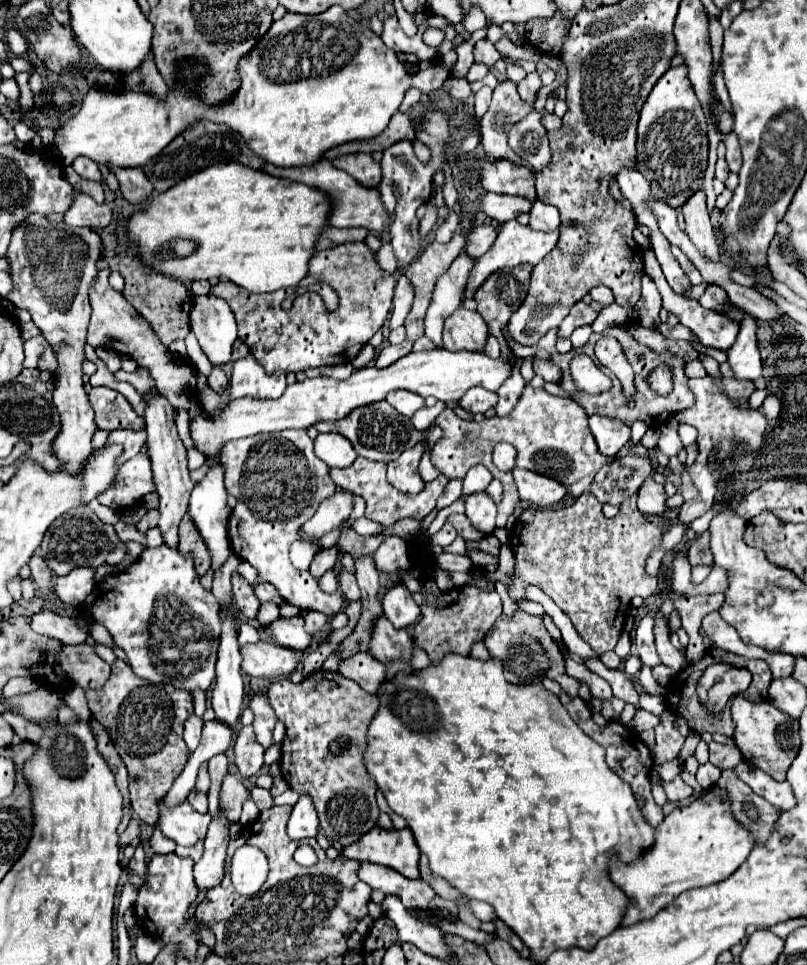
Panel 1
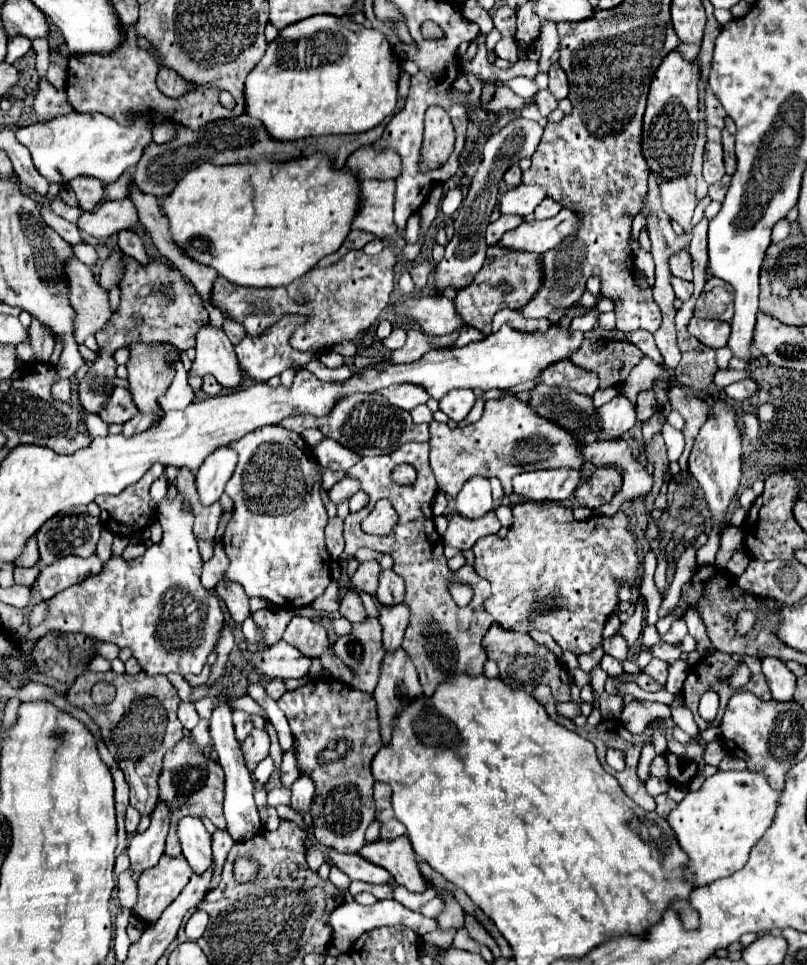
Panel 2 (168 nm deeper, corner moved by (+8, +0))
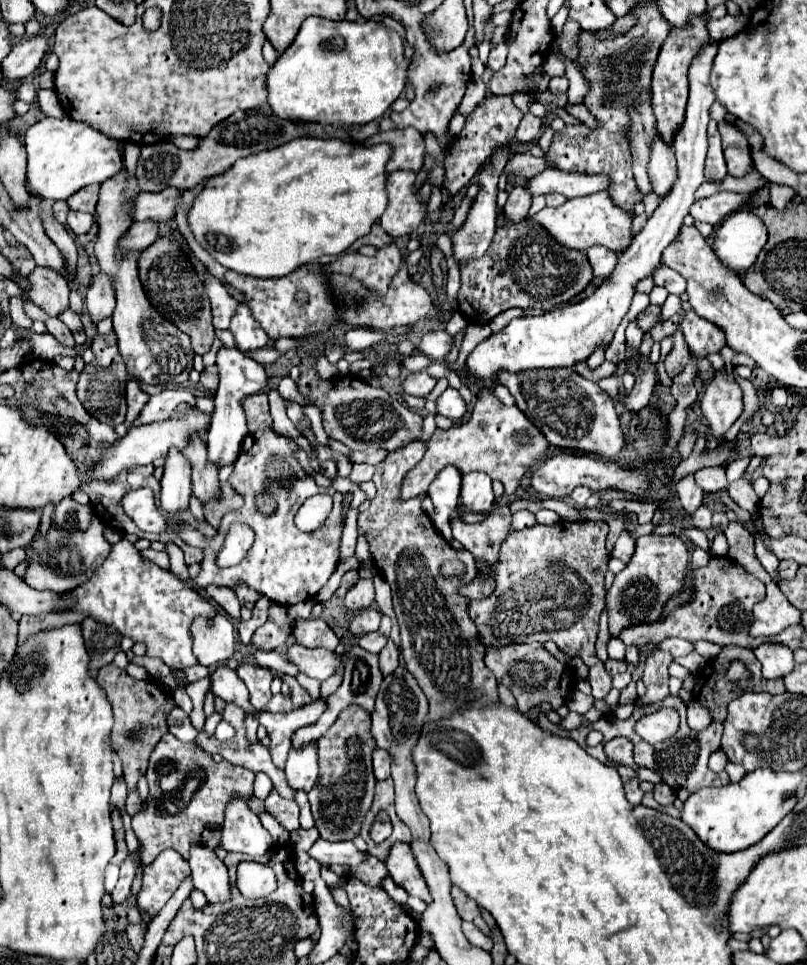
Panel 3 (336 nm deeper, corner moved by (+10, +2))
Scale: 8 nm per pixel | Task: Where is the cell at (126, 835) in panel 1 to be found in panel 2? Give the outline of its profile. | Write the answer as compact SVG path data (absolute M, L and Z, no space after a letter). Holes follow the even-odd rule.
M129 806L127 807L126 814L125 814L125 827L126 831L129 834L135 833L139 822L141 820L141 815L139 811L135 808Z

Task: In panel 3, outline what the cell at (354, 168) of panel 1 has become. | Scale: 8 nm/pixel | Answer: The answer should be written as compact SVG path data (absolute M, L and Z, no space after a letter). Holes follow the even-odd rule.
M417 129L385 131L379 135L373 135L365 141L365 145L375 145L375 143L391 145L391 157L385 165L387 173L421 169L423 159L425 159L425 143L423 143L421 133L417 133Z

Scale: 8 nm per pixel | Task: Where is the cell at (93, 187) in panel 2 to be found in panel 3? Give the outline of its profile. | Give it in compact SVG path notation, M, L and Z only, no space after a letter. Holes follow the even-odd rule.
M95 183L95 185L83 187L83 189L79 189L77 193L73 193L73 197L69 197L69 199L67 199L67 203L69 203L69 209L85 211L85 213L95 215L97 199L99 199L99 185Z

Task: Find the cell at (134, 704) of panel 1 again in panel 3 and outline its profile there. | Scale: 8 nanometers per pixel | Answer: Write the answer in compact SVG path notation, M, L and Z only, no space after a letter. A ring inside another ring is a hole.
M107 665L97 675L99 687L105 691L107 701L113 705L115 725L111 731L111 743L117 755L123 763L123 777L127 781L129 791L137 789L137 781L145 775L149 757L161 737L169 733L167 717L171 709L175 707L169 693L165 693L159 685L155 685L151 679L131 679L123 669L117 669L115 665Z

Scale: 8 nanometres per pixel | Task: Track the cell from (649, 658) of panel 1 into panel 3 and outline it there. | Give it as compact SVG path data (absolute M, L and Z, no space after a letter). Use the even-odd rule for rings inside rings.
M669 637L669 639L663 639L659 643L659 649L661 651L669 651L675 659L681 657L681 655L687 655L693 651L691 647L691 641L685 641L685 639L677 639L677 637Z

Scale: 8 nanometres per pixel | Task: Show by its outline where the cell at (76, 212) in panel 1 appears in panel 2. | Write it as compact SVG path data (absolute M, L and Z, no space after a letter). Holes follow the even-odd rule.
M131 199L105 201L93 213L83 213L77 227L93 237L111 237L123 229L133 229L139 225L139 217Z

